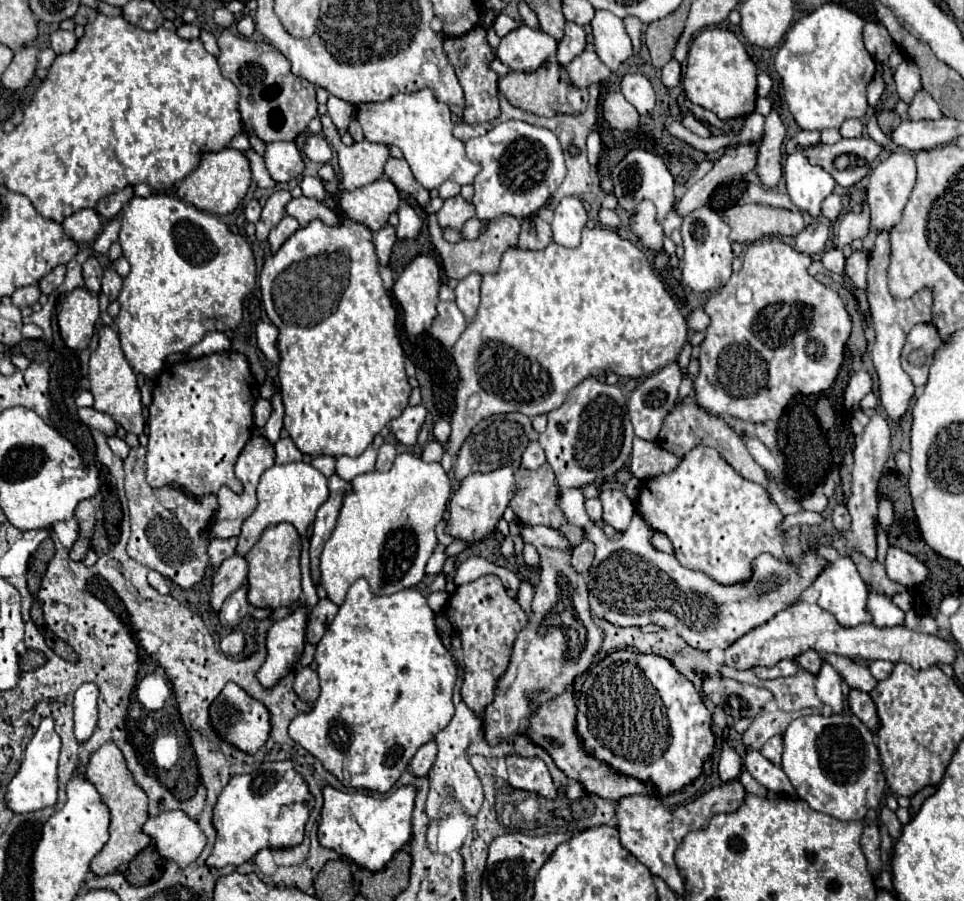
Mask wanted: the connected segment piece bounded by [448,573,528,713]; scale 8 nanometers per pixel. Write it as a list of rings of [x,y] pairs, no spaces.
[[[482,575],[480,579],[460,585],[448,601],[448,617],[454,629],[462,637],[464,651],[464,681],[462,681],[462,701],[476,713],[492,703],[496,681],[508,667],[512,653],[512,643],[520,629],[526,627],[528,617],[520,609],[518,601],[508,597],[504,585],[496,575]]]

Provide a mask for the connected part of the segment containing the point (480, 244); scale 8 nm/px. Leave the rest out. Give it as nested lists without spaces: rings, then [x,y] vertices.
[[[436,215],[428,217],[430,223],[430,235],[432,235],[432,243],[438,249],[438,253],[442,255],[442,263],[444,263],[444,271],[450,279],[464,279],[470,273],[494,273],[498,269],[500,257],[506,249],[514,247],[518,243],[518,233],[520,233],[520,219],[512,217],[512,215],[500,215],[496,219],[490,219],[486,225],[486,231],[474,239],[474,241],[460,241],[460,243],[448,243],[442,237],[442,229],[436,221]]]

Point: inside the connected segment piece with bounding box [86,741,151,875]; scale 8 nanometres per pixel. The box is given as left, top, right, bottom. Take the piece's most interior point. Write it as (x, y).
(128, 804)

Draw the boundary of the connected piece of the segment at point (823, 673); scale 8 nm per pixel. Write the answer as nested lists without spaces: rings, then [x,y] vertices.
[[[828,661],[822,663],[822,669],[816,675],[816,695],[822,703],[830,705],[834,713],[842,713],[844,695],[840,687],[840,675],[834,671],[834,667]]]

